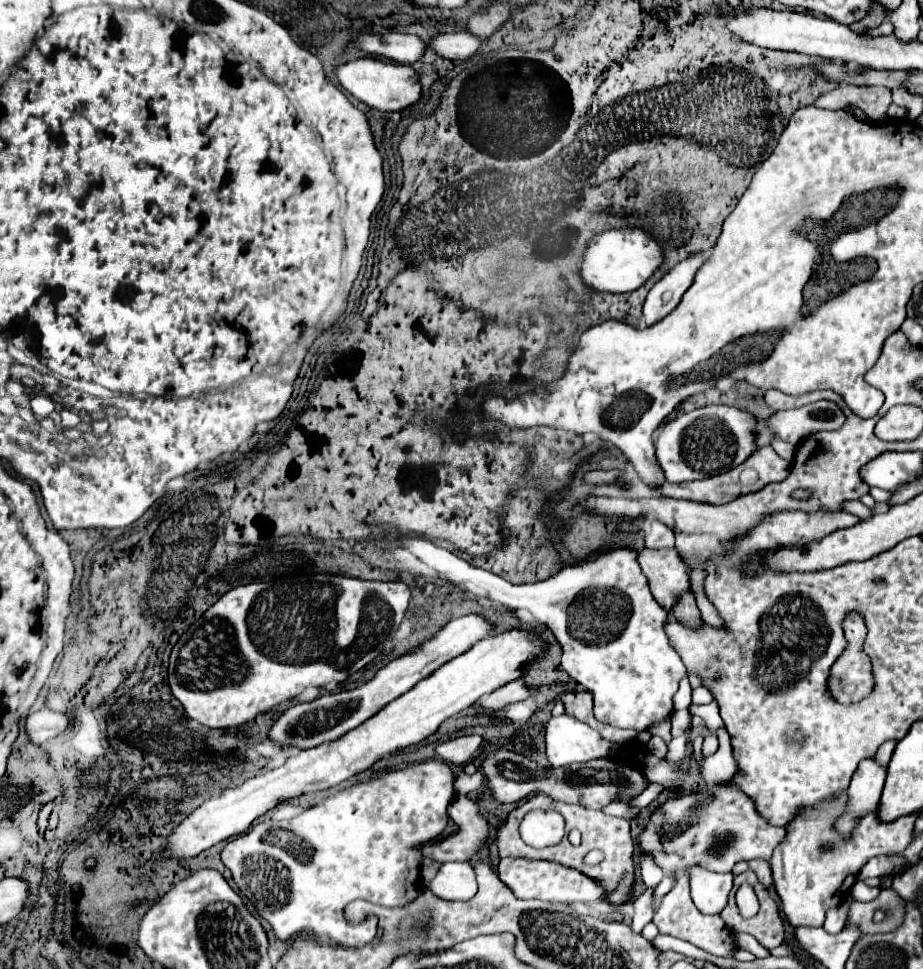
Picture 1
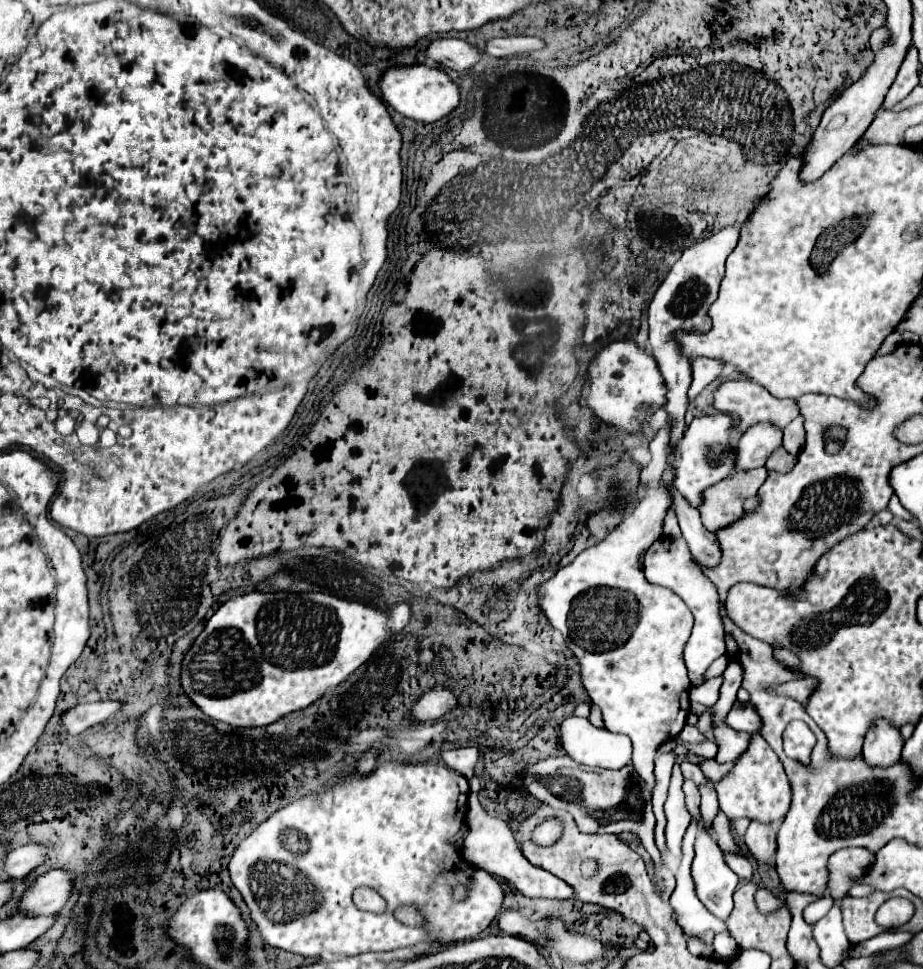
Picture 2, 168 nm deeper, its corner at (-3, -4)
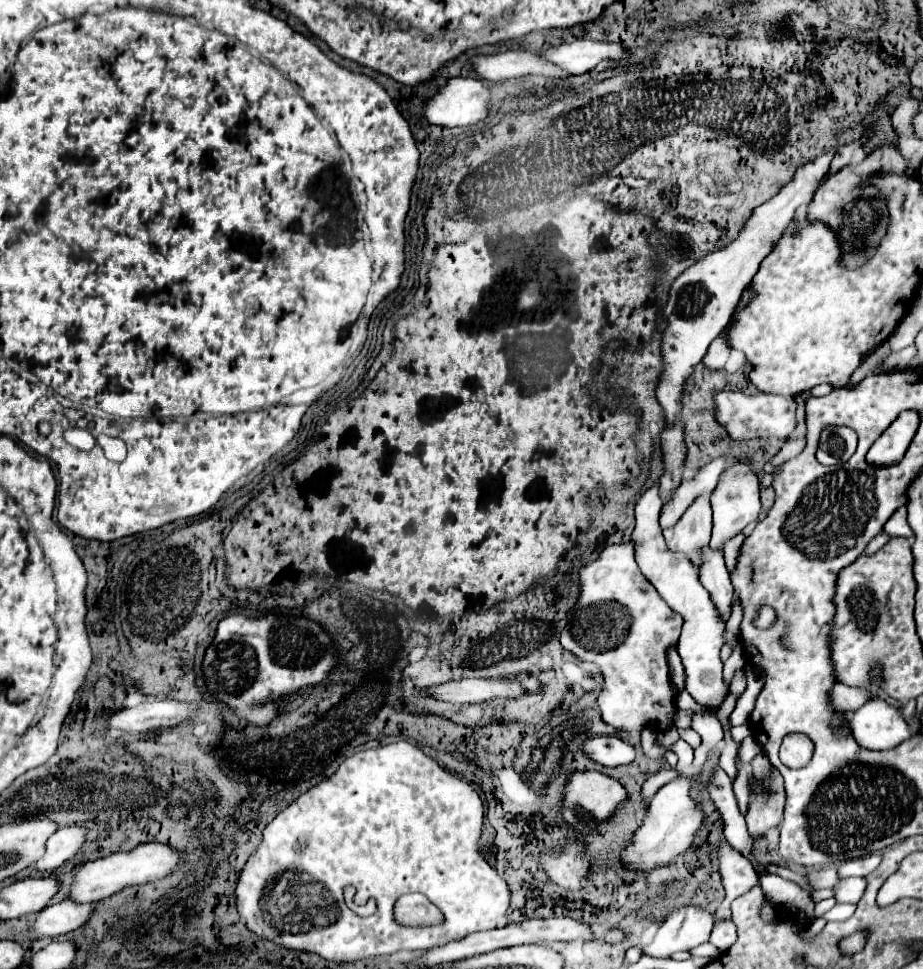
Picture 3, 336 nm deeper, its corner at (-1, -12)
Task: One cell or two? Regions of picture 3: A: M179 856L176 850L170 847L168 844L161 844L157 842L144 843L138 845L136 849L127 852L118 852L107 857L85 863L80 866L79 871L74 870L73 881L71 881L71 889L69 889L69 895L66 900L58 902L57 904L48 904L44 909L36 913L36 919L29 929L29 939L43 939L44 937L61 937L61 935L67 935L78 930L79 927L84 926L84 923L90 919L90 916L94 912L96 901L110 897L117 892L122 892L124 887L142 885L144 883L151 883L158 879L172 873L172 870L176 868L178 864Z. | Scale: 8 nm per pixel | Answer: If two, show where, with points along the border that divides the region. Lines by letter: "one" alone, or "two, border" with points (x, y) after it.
A: two, border (66, 900), (70, 899), (78, 903), (95, 902)

